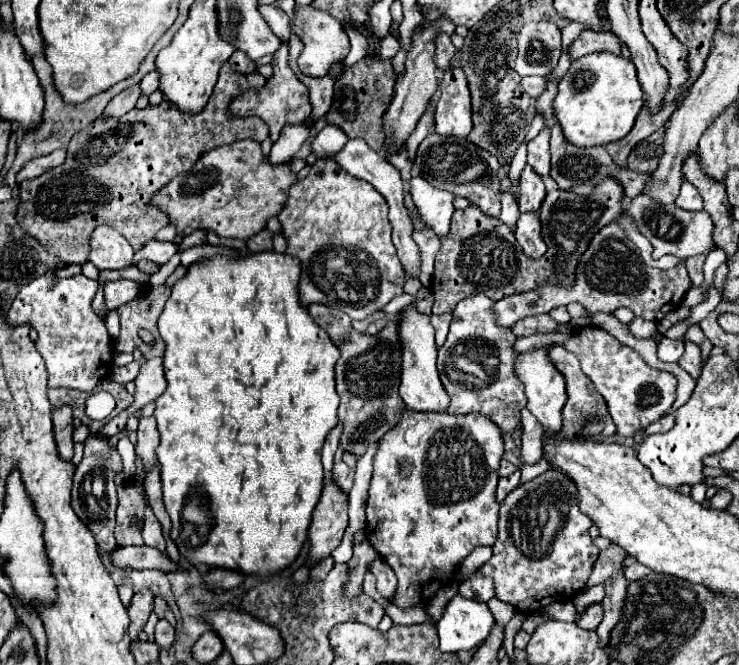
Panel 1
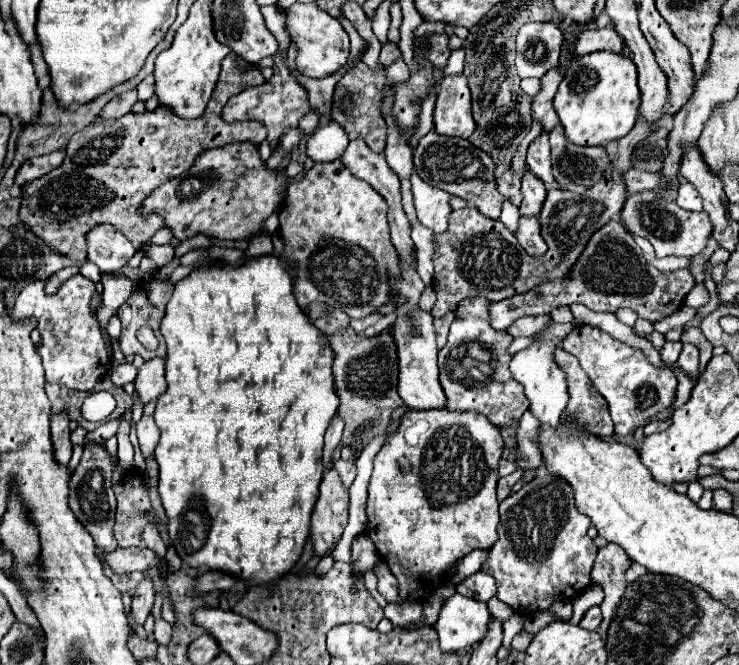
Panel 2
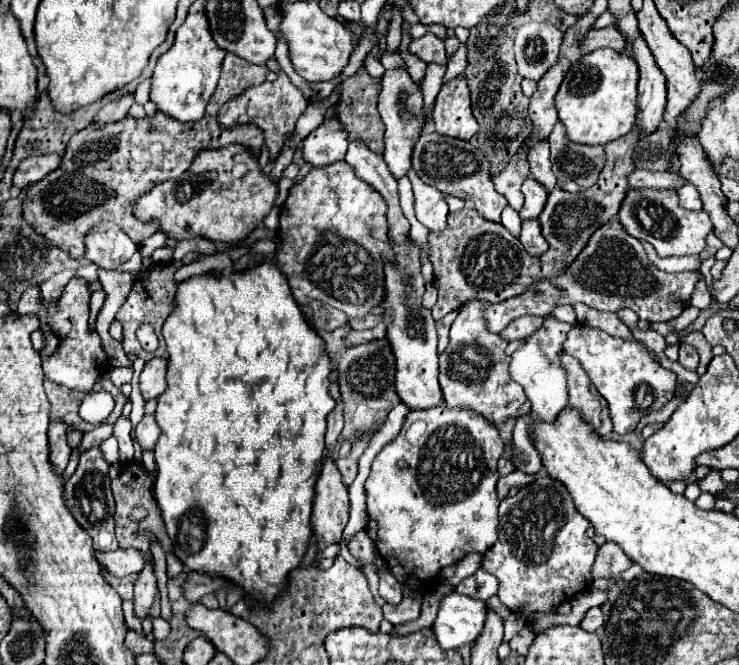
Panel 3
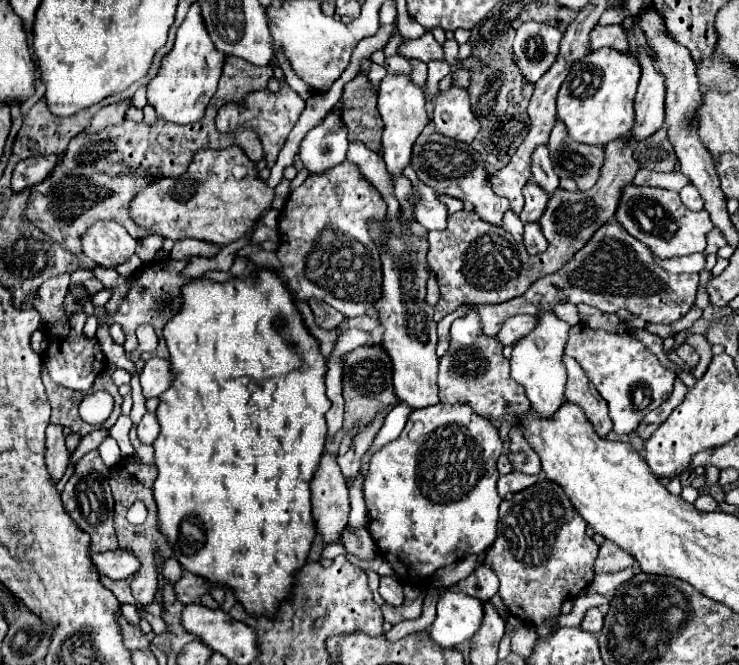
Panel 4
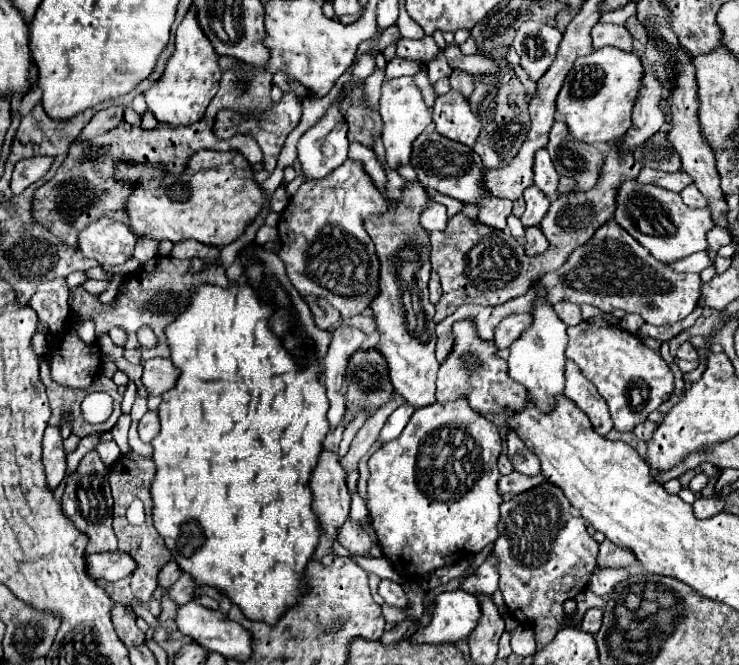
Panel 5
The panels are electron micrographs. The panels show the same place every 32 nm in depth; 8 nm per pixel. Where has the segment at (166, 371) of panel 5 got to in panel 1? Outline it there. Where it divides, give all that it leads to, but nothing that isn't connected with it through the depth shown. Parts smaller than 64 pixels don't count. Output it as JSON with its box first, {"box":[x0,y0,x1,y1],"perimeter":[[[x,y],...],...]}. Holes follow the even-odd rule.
{"box":[118,358,166,426],"perimeter":[[[154,358],[148,360],[138,376],[136,376],[136,394],[134,394],[134,402],[132,406],[128,406],[126,410],[122,410],[118,414],[120,422],[126,426],[126,420],[130,416],[134,416],[142,406],[146,406],[148,402],[154,402],[166,388],[166,380],[164,380],[164,370],[162,370],[162,358]]]}

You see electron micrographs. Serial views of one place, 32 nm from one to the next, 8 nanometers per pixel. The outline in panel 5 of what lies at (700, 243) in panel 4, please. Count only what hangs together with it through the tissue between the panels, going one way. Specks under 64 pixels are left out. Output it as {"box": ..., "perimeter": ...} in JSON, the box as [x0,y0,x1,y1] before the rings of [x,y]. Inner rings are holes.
{"box":[614,180,714,262],"perimeter":[[[628,180],[620,186],[614,218],[660,262],[674,262],[678,258],[706,250],[706,232],[714,228],[714,222],[706,208],[688,208],[676,192],[652,184],[636,184],[636,180]]]}

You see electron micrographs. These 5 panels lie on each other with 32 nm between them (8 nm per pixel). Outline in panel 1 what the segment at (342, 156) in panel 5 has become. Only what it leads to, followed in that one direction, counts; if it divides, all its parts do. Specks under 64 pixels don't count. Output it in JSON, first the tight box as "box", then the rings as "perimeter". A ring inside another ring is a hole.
{"box":[312,124,348,158],"perimeter":[[[332,124],[324,126],[324,130],[318,132],[318,136],[312,142],[312,152],[318,154],[318,158],[328,158],[334,156],[336,150],[340,150],[346,144],[348,136],[340,132],[340,128]]]}

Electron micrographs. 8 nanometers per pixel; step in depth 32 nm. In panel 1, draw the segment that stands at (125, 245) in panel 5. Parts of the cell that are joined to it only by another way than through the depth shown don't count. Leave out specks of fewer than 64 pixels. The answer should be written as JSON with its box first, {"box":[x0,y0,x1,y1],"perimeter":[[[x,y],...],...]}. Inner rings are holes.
{"box":[90,226,132,270],"perimeter":[[[100,226],[92,234],[92,252],[90,252],[90,262],[98,270],[122,270],[132,264],[132,246],[120,236],[114,228]]]}

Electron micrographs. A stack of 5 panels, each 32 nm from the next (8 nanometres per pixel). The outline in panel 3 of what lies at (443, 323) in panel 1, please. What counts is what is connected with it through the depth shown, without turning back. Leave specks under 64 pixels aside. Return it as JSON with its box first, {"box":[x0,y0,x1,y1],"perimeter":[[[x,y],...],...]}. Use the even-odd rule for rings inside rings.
{"box":[436,312,458,352],"perimeter":[[[450,312],[442,320],[436,322],[436,328],[438,328],[438,352],[442,352],[448,346],[448,330],[450,330],[450,324],[456,318],[456,314],[458,312]]]}

